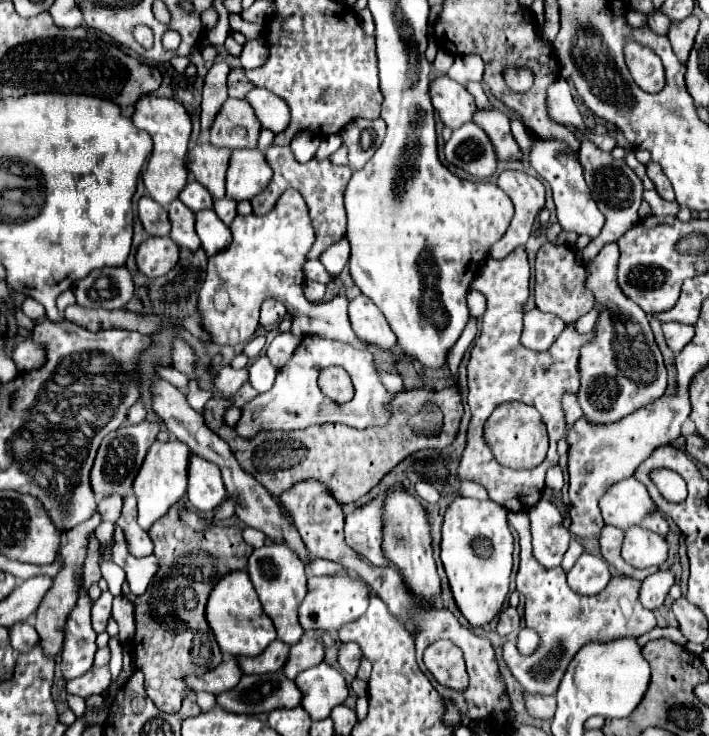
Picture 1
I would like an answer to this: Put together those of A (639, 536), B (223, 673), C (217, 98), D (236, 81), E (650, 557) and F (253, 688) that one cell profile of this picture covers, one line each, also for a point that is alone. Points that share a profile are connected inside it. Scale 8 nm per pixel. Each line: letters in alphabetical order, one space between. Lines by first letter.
A E
B
C
D
F

